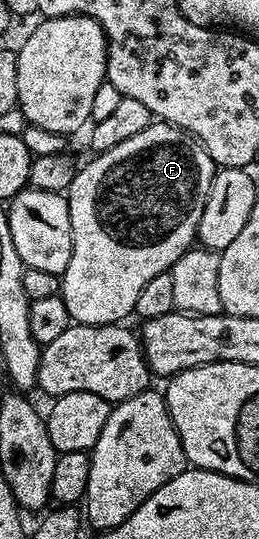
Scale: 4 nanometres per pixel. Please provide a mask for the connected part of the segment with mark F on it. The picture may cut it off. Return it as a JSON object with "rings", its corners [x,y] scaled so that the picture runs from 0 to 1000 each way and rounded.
{"rings":[[[602,223],[560,243],[541,243],[533,250],[510,250],[502,258],[483,258],[483,265],[452,265],[452,273],[421,273],[421,280],[367,284],[355,299],[336,308],[309,312],[290,323],[270,351],[251,364],[266,384],[266,406],[274,408],[274,434],[282,436],[282,466],[266,481],[266,495],[236,508],[236,549],[251,570],[266,570],[266,584],[278,597],[309,603],[440,603],[486,597],[521,577],[529,547],[544,547],[560,525],[591,518],[591,510],[622,510],[649,505],[714,473],[722,462],[757,453],[776,414],[776,391],[792,391],[792,369],[807,362],[807,347],[822,340],[838,308],[822,295],[784,276],[784,271],[707,239],[676,232],[645,232],[633,224]]]}

